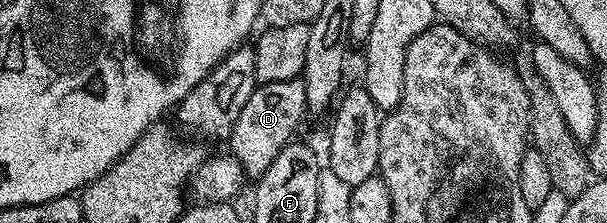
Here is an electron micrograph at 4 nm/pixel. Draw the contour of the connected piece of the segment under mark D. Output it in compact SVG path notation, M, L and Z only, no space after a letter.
M302 77L262 83L258 90L252 93L228 140L228 146L231 147L229 150L242 164L242 170L247 176L261 177L272 165L273 159L297 136L294 134L306 115L306 103L308 104L308 92L305 78Z

